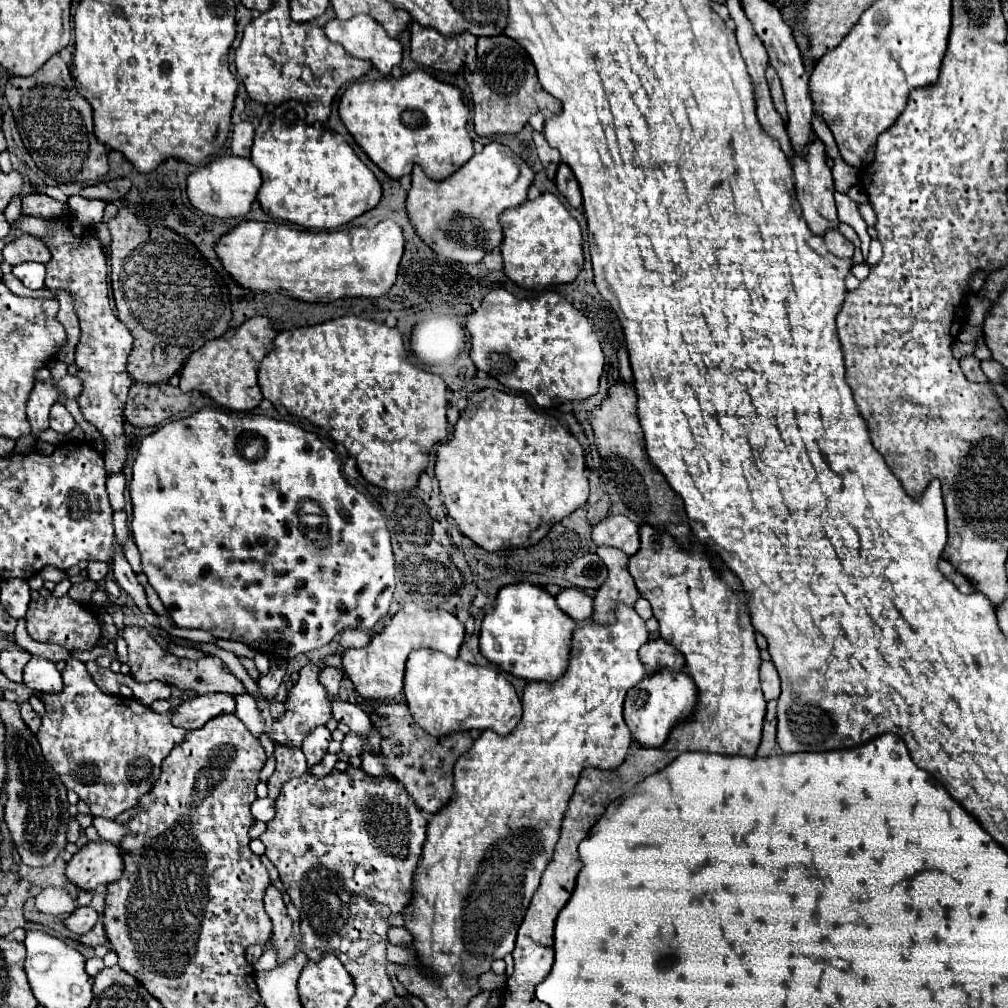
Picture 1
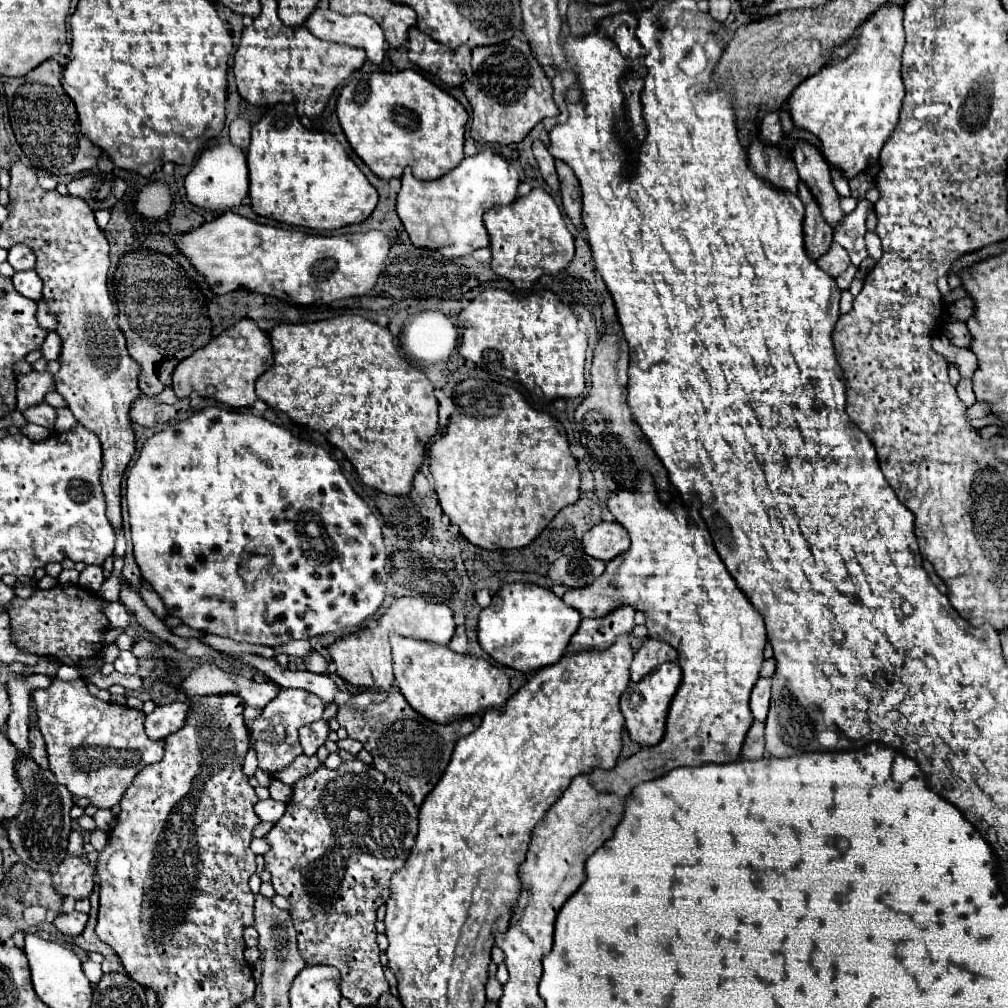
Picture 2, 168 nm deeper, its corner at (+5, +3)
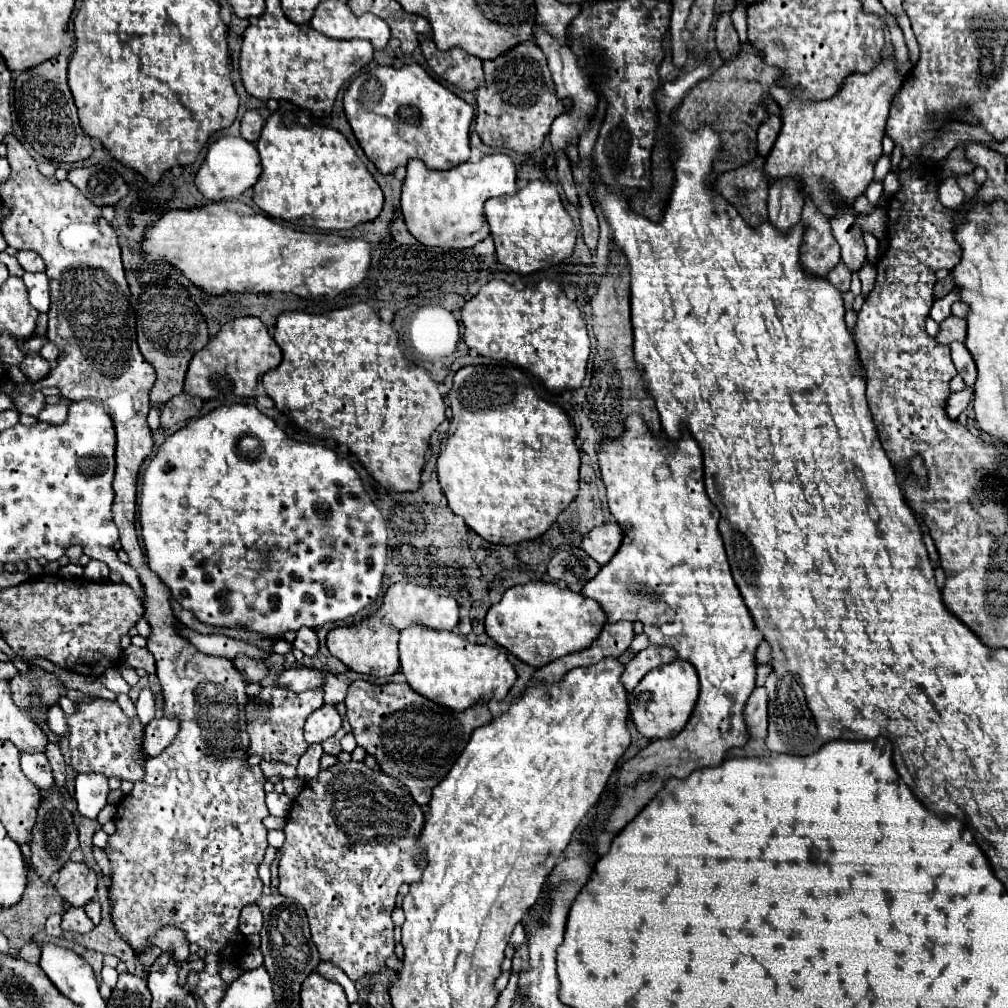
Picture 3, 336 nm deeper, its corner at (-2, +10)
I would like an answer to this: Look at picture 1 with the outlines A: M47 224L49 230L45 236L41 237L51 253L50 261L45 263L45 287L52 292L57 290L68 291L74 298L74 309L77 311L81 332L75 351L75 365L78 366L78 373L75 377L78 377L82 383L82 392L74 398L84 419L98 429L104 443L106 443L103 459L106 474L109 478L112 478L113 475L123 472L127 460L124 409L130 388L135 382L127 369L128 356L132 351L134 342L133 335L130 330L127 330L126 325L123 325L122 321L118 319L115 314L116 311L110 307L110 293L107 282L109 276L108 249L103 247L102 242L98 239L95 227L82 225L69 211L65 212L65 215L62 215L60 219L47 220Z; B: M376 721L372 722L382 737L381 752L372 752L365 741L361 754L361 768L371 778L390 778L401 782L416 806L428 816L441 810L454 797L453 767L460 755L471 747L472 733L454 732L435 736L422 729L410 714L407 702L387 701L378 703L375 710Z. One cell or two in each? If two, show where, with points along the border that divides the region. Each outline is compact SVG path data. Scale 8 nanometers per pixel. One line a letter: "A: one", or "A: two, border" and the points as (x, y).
A: one
B: two, border (379, 753), (384, 757), (384, 765), (395, 778)

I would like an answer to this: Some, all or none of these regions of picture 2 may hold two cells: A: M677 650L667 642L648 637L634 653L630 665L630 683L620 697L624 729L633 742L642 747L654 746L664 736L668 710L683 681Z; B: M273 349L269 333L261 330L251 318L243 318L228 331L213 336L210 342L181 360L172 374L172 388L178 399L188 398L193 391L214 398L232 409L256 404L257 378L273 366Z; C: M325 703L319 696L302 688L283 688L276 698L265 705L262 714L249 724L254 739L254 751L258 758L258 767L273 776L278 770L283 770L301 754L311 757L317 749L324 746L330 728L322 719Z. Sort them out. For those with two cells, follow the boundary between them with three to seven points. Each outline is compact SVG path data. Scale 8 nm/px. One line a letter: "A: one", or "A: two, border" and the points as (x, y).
A: two, border (677, 663), (674, 661), (661, 663), (641, 679), (636, 682), (630, 682)
B: one
C: two, border (322, 719), (316, 719), (304, 724), (297, 731), (298, 740), (304, 752)

